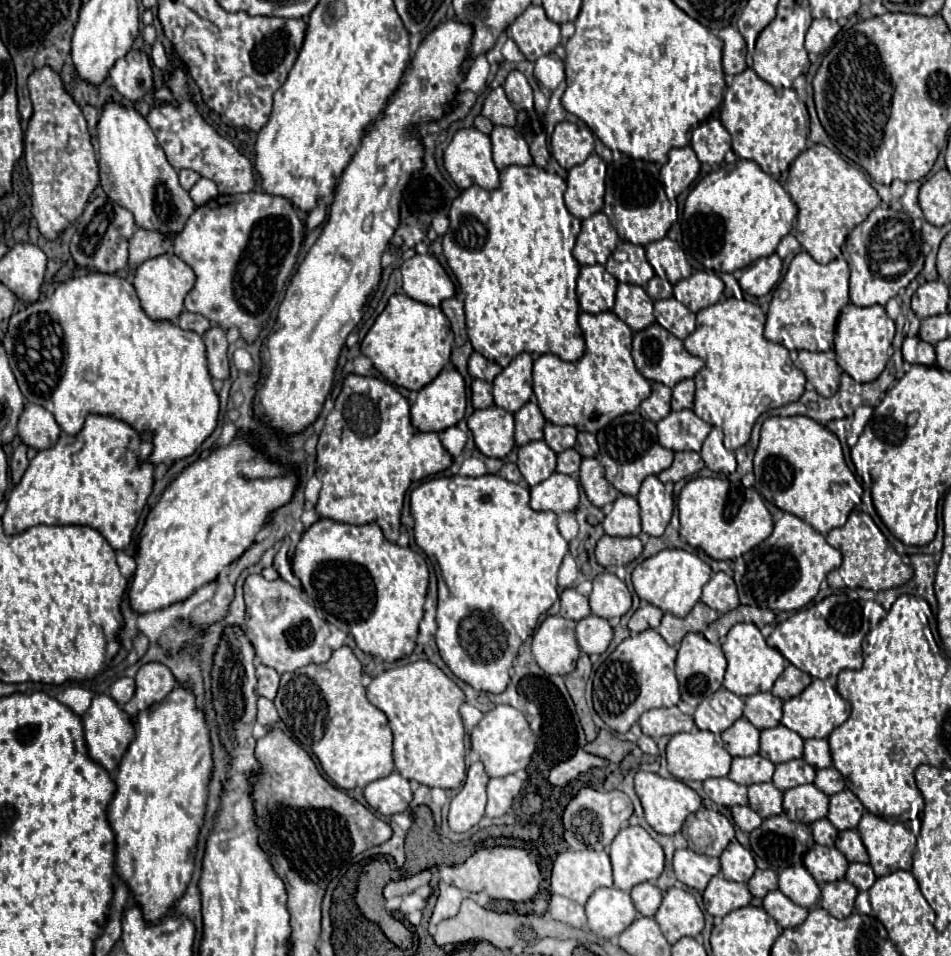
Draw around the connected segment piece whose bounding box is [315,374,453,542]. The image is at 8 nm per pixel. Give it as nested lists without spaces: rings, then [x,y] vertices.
[[[349,374],[343,382],[339,396],[335,398],[335,408],[325,418],[325,428],[321,430],[317,442],[317,472],[315,476],[323,482],[319,492],[319,502],[315,512],[319,518],[329,518],[345,524],[369,524],[377,522],[389,542],[399,538],[399,516],[403,508],[403,498],[413,480],[423,480],[431,474],[443,472],[451,466],[453,458],[443,448],[435,432],[421,432],[413,428],[409,418],[409,402],[403,398],[389,382],[381,382],[373,376]]]

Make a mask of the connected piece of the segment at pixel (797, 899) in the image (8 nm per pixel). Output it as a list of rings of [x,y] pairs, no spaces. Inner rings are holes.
[[[803,866],[785,868],[779,874],[779,890],[789,900],[793,900],[795,904],[799,904],[803,908],[815,906],[821,898],[821,890],[819,890],[817,882],[813,880],[813,876]]]

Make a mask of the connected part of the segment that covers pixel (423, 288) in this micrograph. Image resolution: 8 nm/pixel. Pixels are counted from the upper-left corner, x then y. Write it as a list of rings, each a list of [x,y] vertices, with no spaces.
[[[415,254],[413,258],[405,260],[401,264],[401,282],[403,282],[403,292],[409,298],[429,304],[429,306],[439,306],[445,298],[455,296],[455,286],[451,278],[447,276],[447,272],[443,270],[443,266],[437,262],[433,254]]]

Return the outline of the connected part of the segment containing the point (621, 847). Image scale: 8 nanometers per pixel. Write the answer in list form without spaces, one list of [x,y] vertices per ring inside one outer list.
[[[641,826],[623,828],[611,842],[609,858],[611,858],[611,866],[613,866],[615,888],[619,888],[623,892],[629,892],[635,884],[641,884],[641,882],[655,882],[665,866],[663,848]]]

